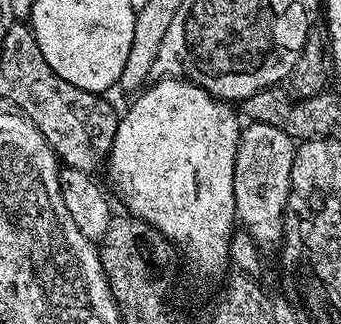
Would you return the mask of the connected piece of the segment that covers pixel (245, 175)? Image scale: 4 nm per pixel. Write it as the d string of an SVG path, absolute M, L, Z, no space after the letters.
M254 121L241 130L238 140L236 165L233 169L234 209L237 220L253 232L253 240L262 243L272 242L282 233L282 220L285 214L287 194L290 192L289 175L296 148L281 128L272 124Z

